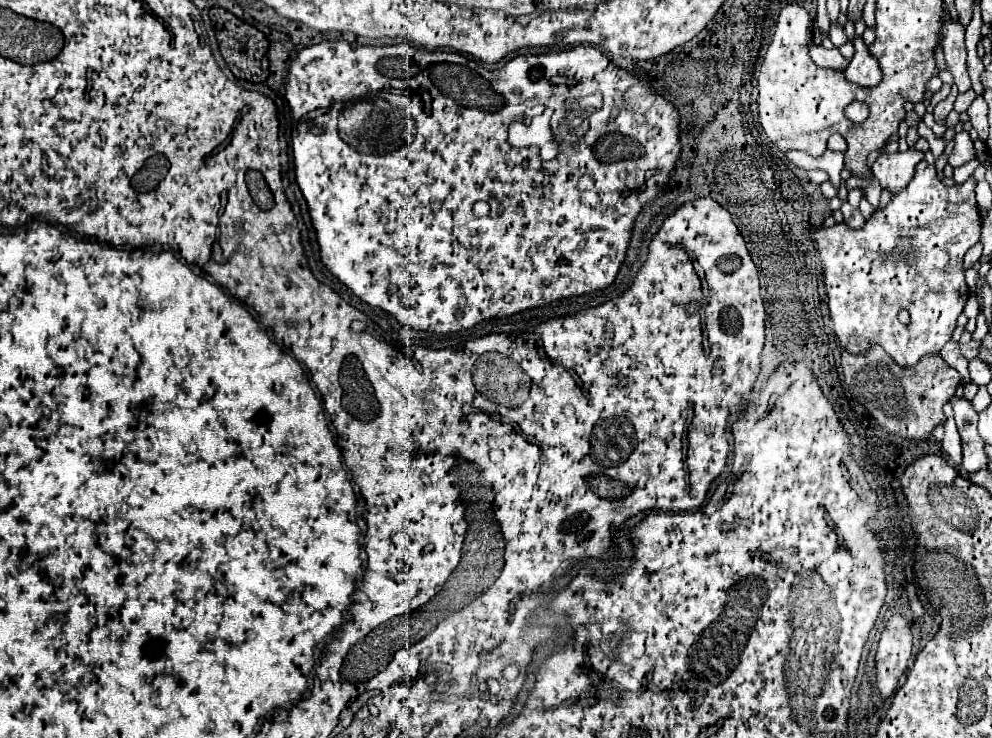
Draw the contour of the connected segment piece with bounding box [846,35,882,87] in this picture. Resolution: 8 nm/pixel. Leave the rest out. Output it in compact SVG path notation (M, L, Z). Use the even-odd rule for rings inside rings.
M854 37L852 45L856 49L854 57L850 59L850 65L846 67L846 79L852 83L858 83L862 87L872 87L882 79L878 61L868 53L862 37Z

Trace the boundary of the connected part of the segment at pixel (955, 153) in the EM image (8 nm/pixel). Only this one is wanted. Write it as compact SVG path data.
M960 131L954 135L954 149L952 149L952 155L950 155L950 163L952 167L960 167L968 161L972 161L976 157L976 149L972 145L972 139L966 131Z

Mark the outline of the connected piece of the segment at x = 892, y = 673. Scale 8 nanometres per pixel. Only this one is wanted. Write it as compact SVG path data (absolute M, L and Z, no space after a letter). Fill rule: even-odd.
M894 615L878 641L876 649L876 687L882 701L886 701L898 687L900 675L906 671L912 653L912 633L904 617Z

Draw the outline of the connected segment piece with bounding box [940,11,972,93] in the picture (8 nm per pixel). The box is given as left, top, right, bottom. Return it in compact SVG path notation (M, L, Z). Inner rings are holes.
M946 11L942 21L942 41L946 69L954 75L954 83L958 91L968 91L972 87L968 71L966 71L966 47L964 47L964 25L956 23L952 15Z

